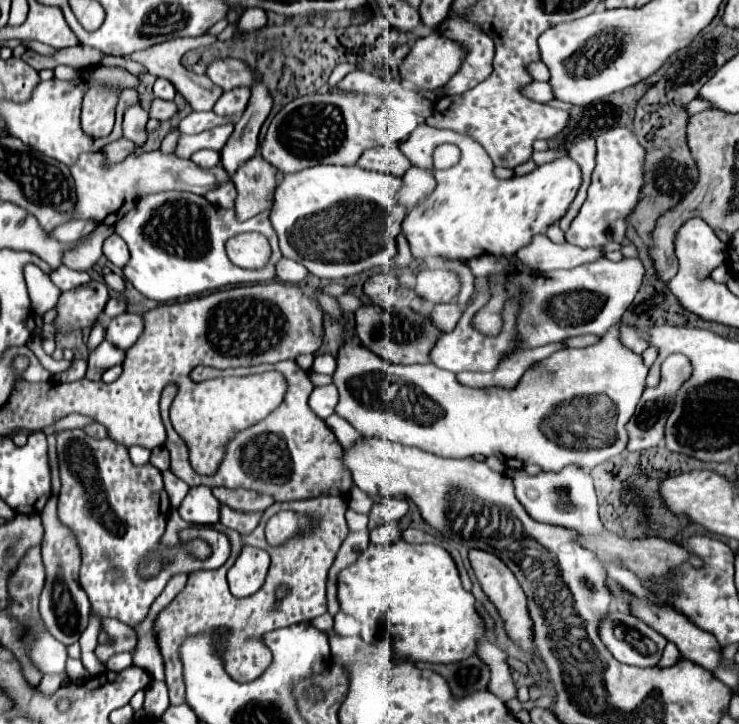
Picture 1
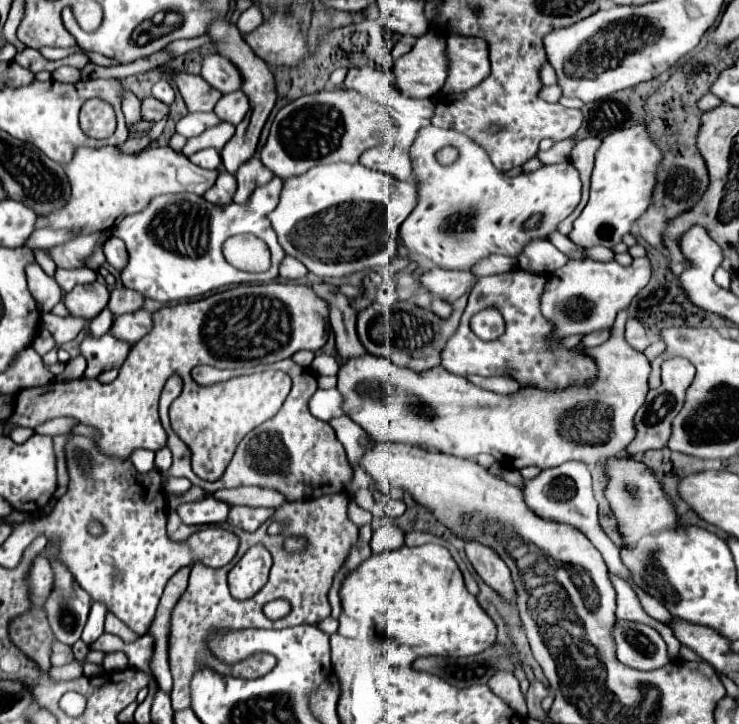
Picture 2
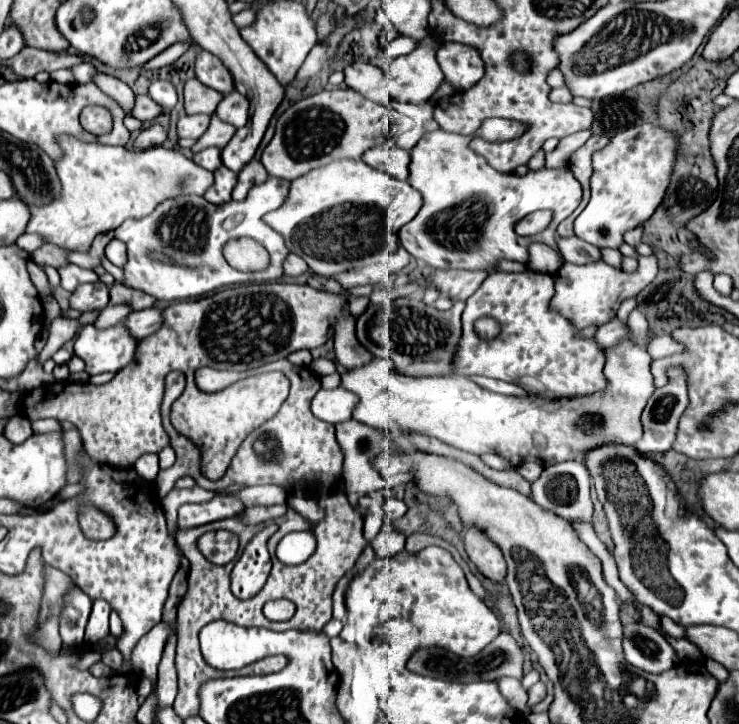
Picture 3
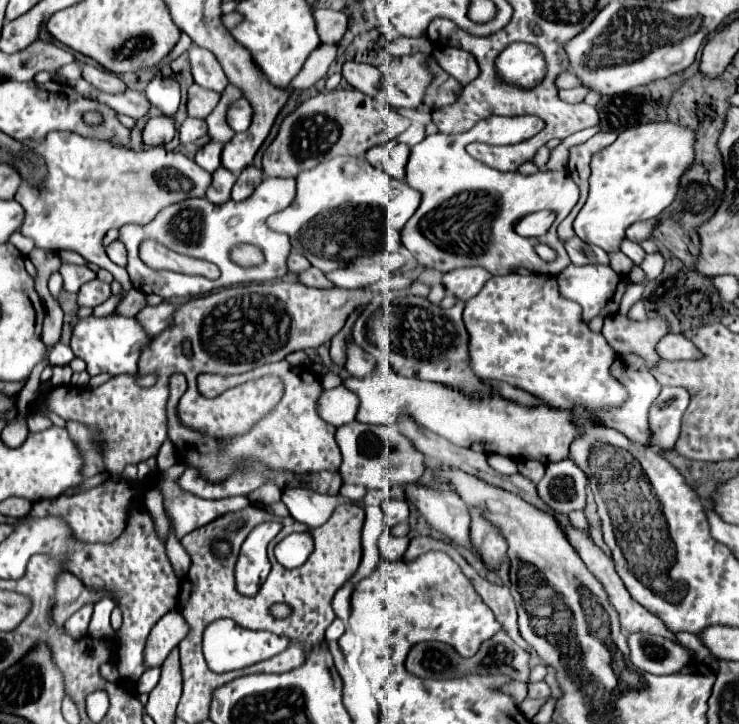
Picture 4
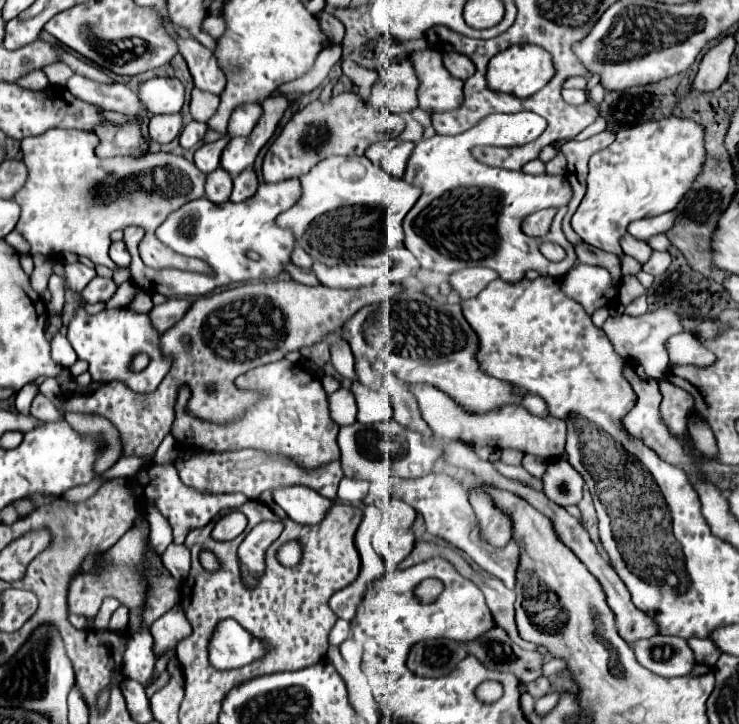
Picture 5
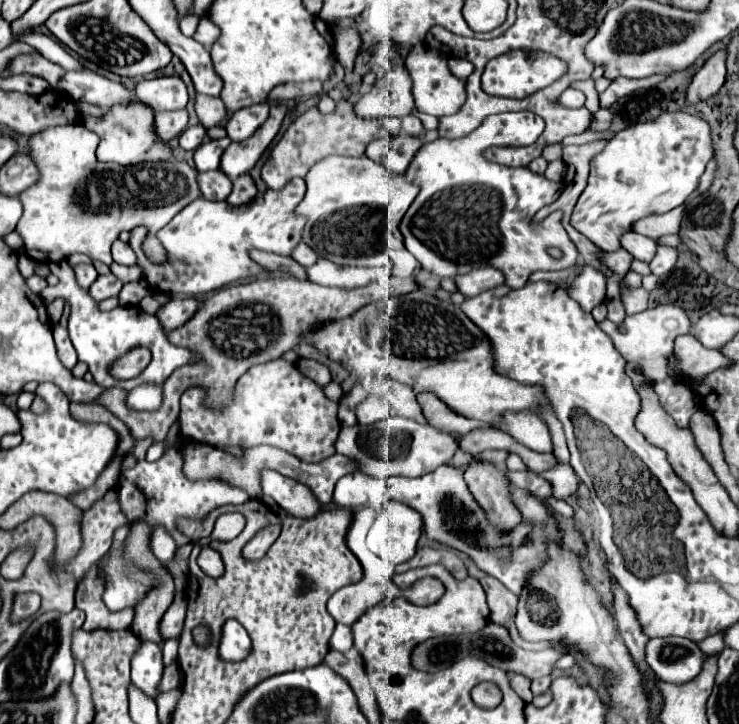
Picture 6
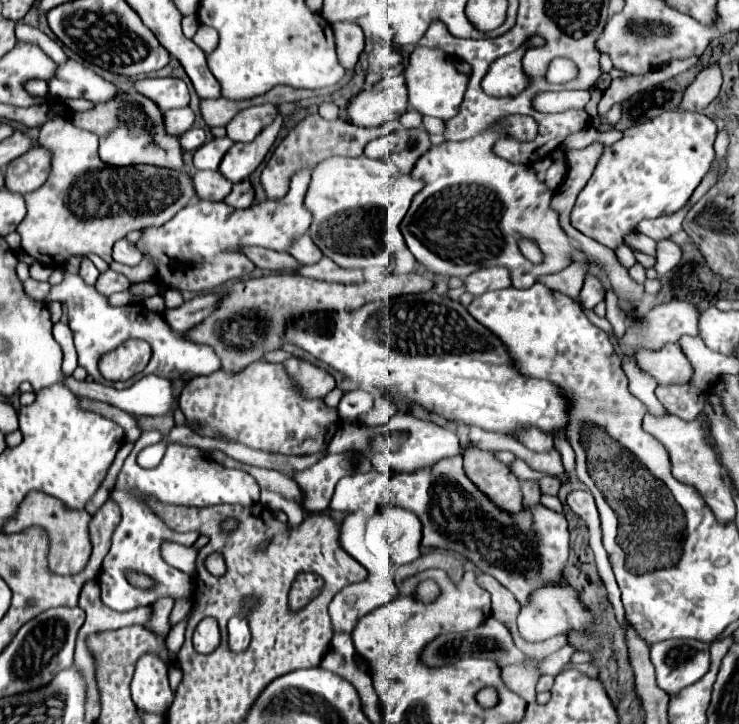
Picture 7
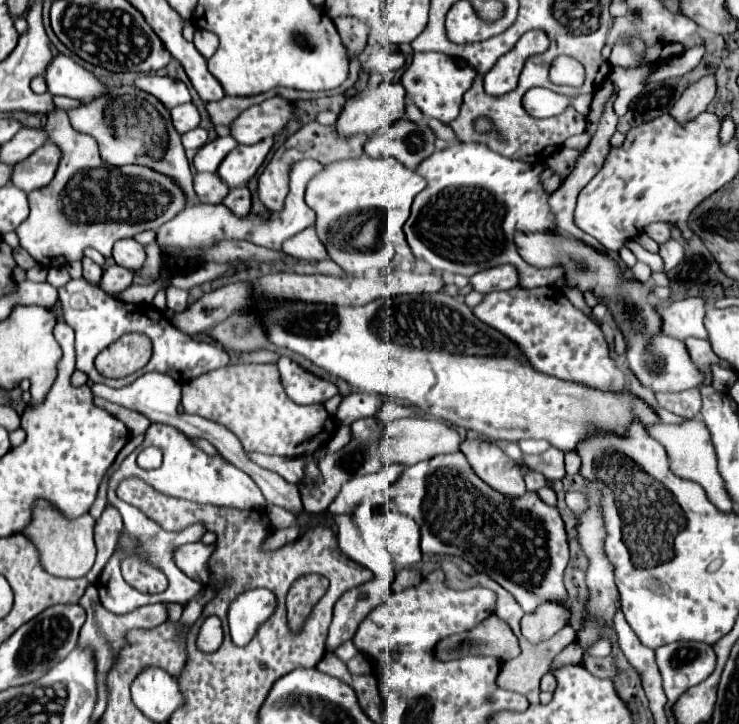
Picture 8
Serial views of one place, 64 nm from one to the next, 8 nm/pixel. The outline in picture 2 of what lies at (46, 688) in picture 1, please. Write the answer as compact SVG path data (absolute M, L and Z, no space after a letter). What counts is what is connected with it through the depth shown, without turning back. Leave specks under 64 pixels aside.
M74 660L74 662L70 662L70 664L62 666L62 668L52 668L50 676L54 680L72 680L72 678L78 678L80 672L82 672L82 664Z

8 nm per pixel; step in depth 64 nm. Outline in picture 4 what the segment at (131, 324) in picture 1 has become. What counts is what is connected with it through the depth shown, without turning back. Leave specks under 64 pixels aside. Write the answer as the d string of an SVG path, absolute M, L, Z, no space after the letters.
M158 304L158 306L144 306L138 314L136 320L140 322L140 326L144 326L144 332L148 336L156 336L164 330L164 326L170 324L172 320L172 312L176 310L174 304Z

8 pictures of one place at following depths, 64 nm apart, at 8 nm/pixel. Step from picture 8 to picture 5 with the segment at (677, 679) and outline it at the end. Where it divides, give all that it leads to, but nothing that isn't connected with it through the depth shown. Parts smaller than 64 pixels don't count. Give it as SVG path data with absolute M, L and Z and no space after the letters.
M652 636L632 644L636 660L650 672L674 678L686 676L694 668L694 652L684 638L676 636Z

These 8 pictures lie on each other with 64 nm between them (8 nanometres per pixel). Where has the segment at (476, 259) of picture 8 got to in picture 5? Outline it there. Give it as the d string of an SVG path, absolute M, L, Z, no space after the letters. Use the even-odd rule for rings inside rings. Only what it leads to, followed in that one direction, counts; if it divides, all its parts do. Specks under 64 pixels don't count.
M534 112L516 114L490 114L480 120L472 130L458 136L432 136L424 138L414 146L408 160L404 180L422 190L416 206L404 218L404 246L416 256L422 268L436 270L442 274L452 274L468 266L486 266L496 270L506 282L518 282L524 272L536 270L540 274L560 278L576 264L576 254L572 244L562 234L560 222L566 214L568 202L572 200L572 186L564 176L532 176L524 172L510 172L502 168L492 168L478 162L470 150L472 146L514 146L528 142L476 142L490 138L514 138L512 124L524 124L524 130L534 130L534 124L546 124L546 120ZM554 206L556 218L552 230L544 240L554 242L566 250L562 262L546 260L538 246L540 238L530 238L520 230L526 216Z

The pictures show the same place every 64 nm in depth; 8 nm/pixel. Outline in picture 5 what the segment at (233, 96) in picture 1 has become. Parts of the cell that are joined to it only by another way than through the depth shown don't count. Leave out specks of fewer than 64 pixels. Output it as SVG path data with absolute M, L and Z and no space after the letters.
M244 104L244 106L238 106L234 112L232 112L232 118L228 122L228 132L230 136L248 136L254 128L254 124L258 122L262 114L262 108L258 104Z

